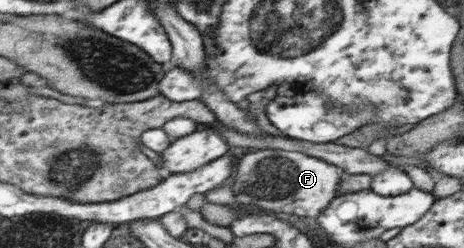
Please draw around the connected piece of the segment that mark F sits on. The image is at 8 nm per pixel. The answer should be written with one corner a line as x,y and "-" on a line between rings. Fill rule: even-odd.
267,148
242,155
230,174
228,186
234,199
247,209
252,207
292,217
316,217
337,197
337,183
343,174
339,167
314,156

